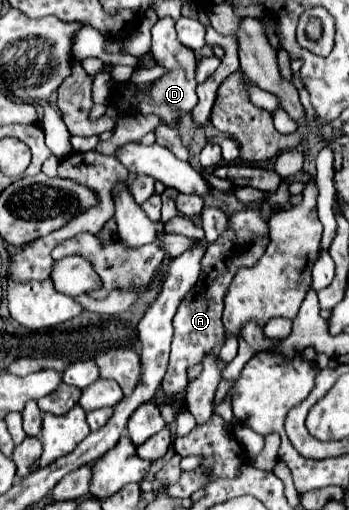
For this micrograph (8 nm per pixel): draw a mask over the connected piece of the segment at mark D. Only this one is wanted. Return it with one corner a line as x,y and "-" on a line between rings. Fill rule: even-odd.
164,17
158,19
158,23
152,27
152,47
150,47
150,55
152,59
156,59
156,65
164,67
166,73
152,81
148,87
152,87
152,99
148,99
148,103
138,103
138,111
142,115
156,115
162,119
162,125
154,129
156,133
156,143
170,147
170,151
178,157
178,159
188,159
188,149
182,145
180,141
180,133
178,133
178,123
182,119
182,115
190,113
196,105
196,81
194,81
194,53
184,47
178,37
176,37
176,29
174,29
174,19
172,17

